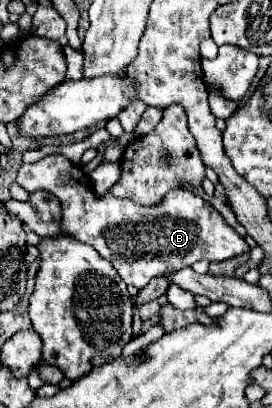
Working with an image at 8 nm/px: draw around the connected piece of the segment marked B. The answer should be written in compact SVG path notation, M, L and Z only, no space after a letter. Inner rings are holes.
M60 154L46 156L36 164L22 164L16 182L26 192L52 192L60 200L62 230L110 260L120 278L136 288L144 288L158 274L178 272L202 258L222 262L250 252L244 238L226 224L222 214L190 190L174 188L152 206L142 206L130 198L116 198L110 192L104 198L96 198L92 182L82 168Z

